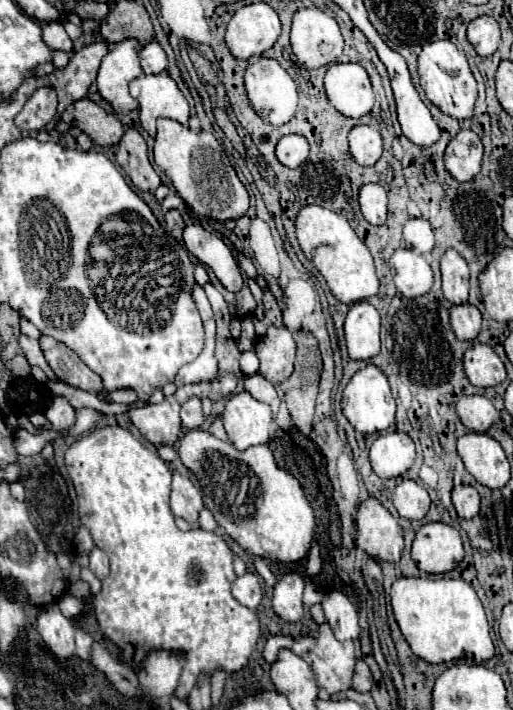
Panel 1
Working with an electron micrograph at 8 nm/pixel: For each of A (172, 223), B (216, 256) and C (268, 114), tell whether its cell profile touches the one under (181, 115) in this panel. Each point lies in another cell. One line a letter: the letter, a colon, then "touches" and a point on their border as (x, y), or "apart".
A: apart
B: apart
C: apart

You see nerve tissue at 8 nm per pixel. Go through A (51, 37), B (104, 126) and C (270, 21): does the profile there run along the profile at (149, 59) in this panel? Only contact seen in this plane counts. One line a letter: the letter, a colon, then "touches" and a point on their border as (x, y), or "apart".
A: apart
B: apart
C: apart

